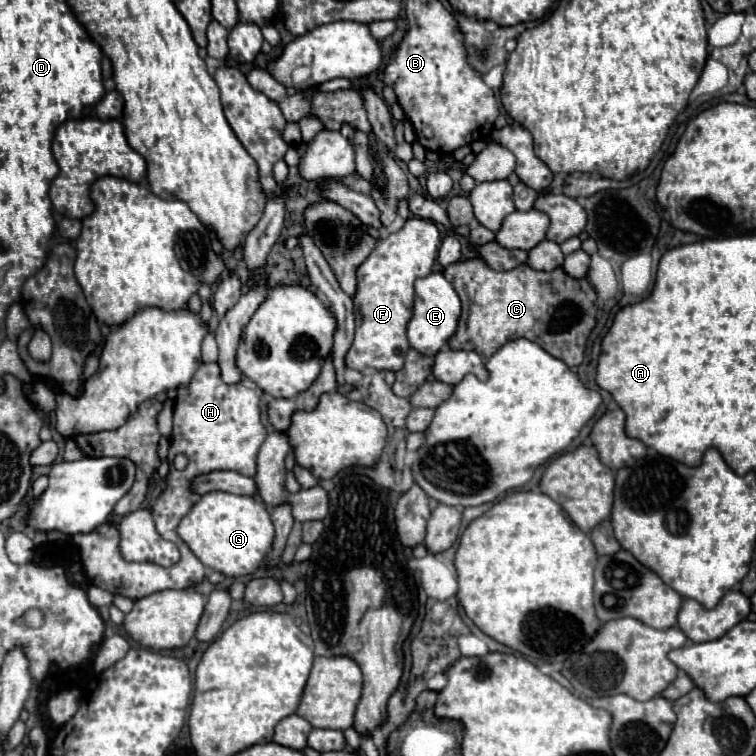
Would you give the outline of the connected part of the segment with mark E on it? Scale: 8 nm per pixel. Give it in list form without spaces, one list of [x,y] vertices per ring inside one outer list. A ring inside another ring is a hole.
[[[431,272],[423,278],[417,278],[415,296],[419,300],[415,300],[413,304],[413,316],[407,324],[407,338],[409,338],[409,344],[421,354],[435,356],[457,330],[457,320],[461,316],[461,300],[455,288],[451,286],[451,282],[447,282],[447,278],[441,272]]]

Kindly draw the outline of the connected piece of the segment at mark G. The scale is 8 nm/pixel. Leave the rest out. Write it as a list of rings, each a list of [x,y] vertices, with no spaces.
[[[209,492],[199,498],[187,516],[183,516],[177,534],[207,568],[229,578],[239,578],[261,568],[265,556],[271,552],[275,530],[269,510],[259,498],[235,496],[229,492]]]

